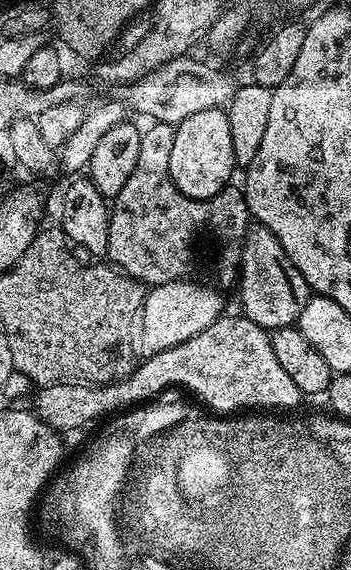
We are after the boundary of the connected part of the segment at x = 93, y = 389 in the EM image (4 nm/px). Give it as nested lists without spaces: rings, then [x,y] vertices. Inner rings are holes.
[[[236,314],[236,316],[220,315],[213,322],[213,326],[205,326],[201,334],[181,342],[177,346],[169,346],[169,350],[150,353],[147,360],[140,359],[135,365],[134,372],[123,380],[114,380],[112,384],[49,384],[38,389],[39,408],[37,414],[53,429],[54,432],[66,434],[91,424],[94,420],[110,418],[129,408],[146,405],[146,400],[162,394],[166,388],[184,388],[192,392],[204,409],[215,414],[243,414],[248,410],[295,410],[299,403],[305,400],[303,392],[285,374],[281,362],[277,362],[277,354],[273,354],[273,346],[268,329],[257,326],[249,317]]]

